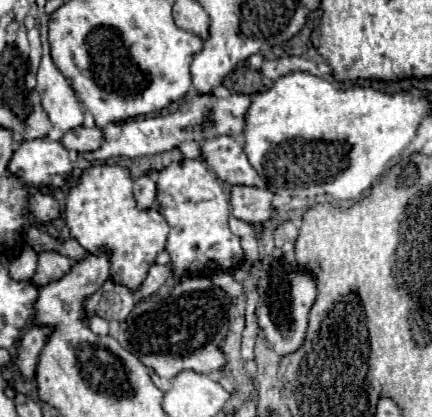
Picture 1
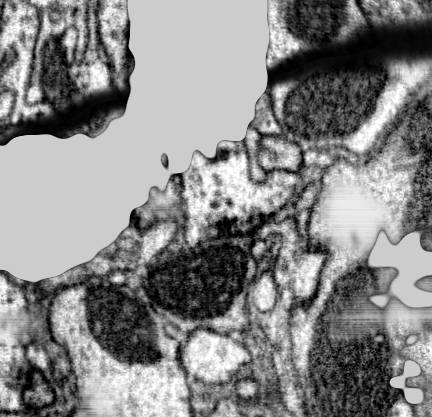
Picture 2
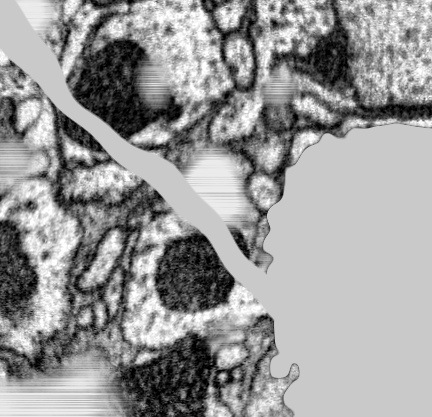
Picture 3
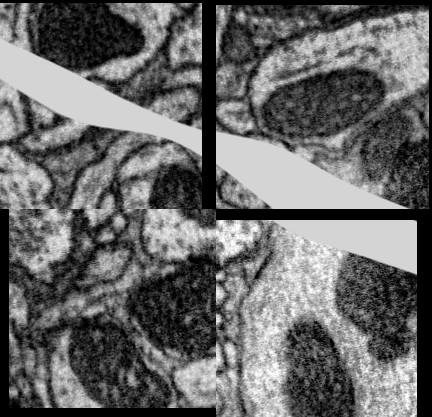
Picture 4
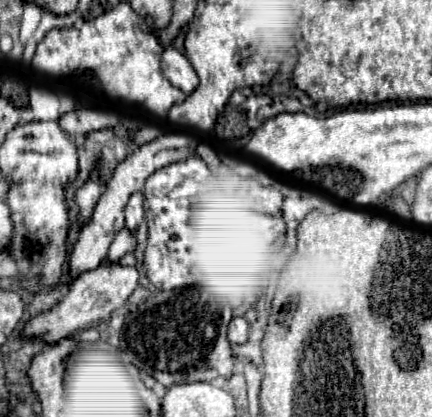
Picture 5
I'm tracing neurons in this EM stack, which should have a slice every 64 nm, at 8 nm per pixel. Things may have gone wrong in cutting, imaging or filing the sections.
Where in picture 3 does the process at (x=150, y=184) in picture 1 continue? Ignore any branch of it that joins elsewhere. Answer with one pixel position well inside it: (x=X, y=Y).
(x=112, y=292)

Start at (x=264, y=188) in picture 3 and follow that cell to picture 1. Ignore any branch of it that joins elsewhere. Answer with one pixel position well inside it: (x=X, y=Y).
(x=225, y=156)

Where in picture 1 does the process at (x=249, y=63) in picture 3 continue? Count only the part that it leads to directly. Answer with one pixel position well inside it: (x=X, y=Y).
(x=190, y=15)

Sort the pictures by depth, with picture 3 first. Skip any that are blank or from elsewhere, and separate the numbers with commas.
3, 4, 5, 2, 1

